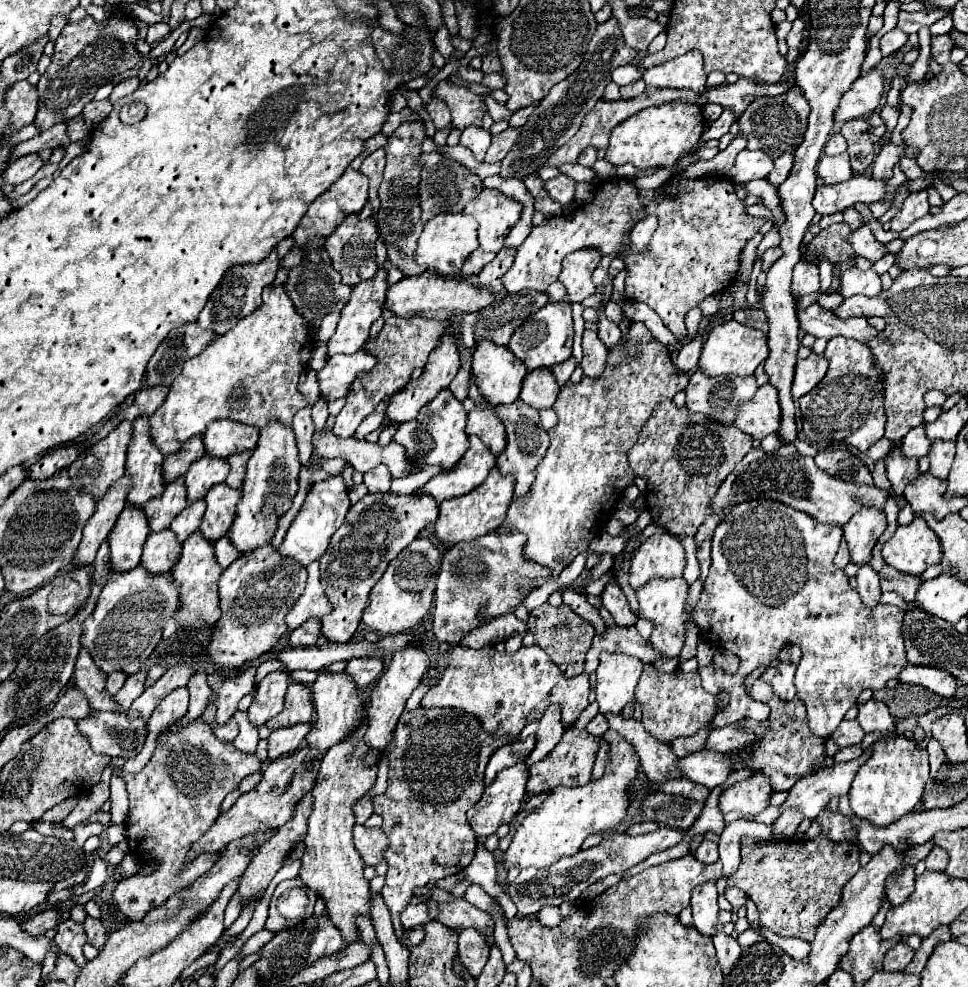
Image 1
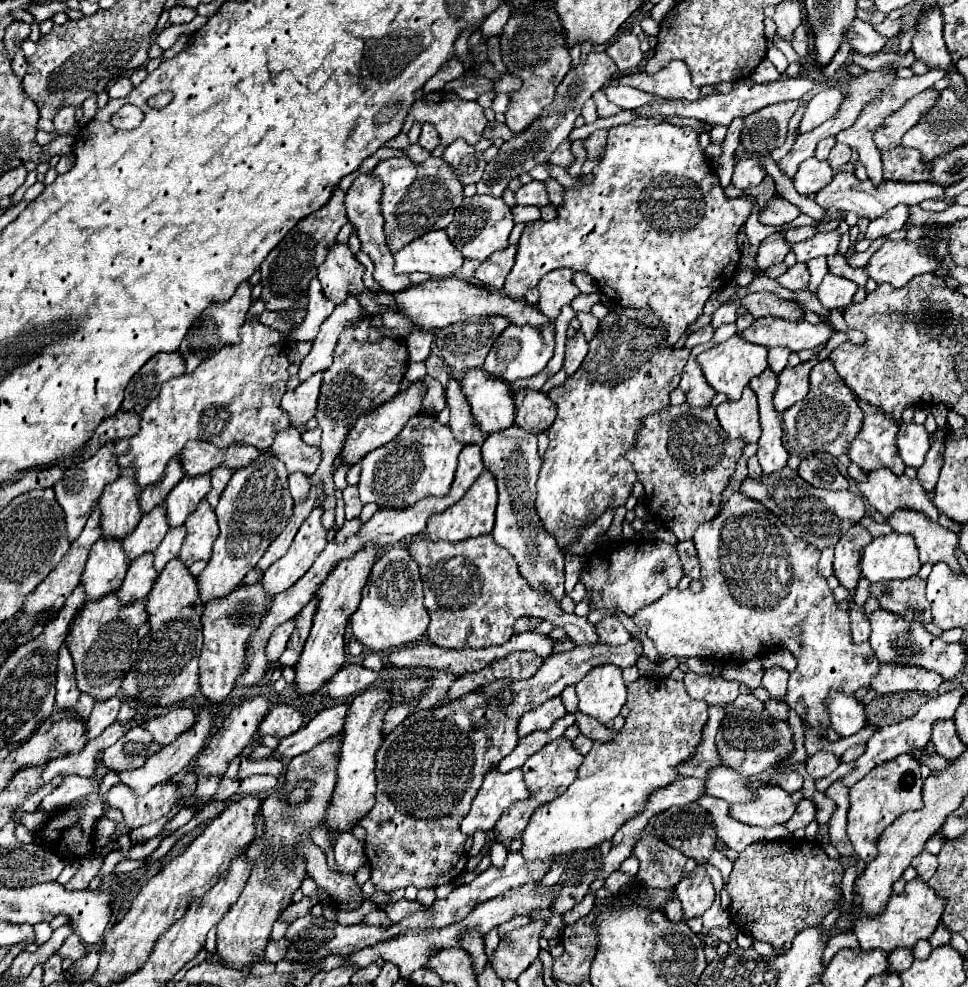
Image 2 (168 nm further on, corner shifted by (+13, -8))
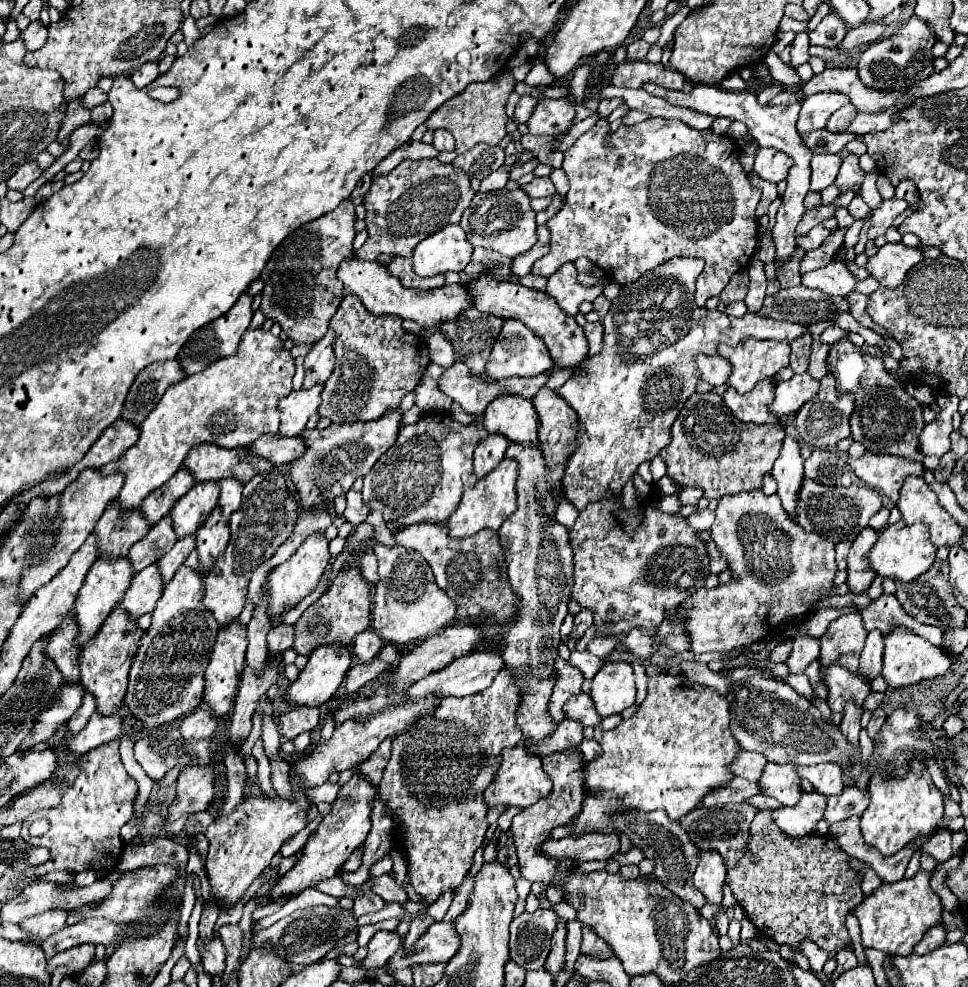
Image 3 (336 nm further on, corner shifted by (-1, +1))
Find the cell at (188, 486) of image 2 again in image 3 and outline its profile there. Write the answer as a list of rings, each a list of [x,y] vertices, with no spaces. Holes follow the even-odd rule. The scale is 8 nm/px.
[[[212,480],[206,484],[194,484],[172,508],[174,532],[178,538],[194,534],[206,520],[206,514],[218,504],[220,488]]]

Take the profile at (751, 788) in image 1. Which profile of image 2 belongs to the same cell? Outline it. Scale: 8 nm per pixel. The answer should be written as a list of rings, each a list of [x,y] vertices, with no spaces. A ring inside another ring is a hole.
[[[764,785],[758,789],[758,797],[750,803],[730,805],[730,815],[740,823],[754,827],[774,827],[784,825],[796,811],[796,803],[790,793],[780,787]]]

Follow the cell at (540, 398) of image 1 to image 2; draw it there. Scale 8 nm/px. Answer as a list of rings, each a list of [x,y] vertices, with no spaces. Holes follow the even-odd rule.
[[[520,389],[514,395],[516,425],[528,433],[544,433],[550,429],[556,417],[556,405],[542,391]]]

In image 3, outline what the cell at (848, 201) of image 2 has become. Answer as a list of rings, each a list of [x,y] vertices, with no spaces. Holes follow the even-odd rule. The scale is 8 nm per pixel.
[[[850,154],[850,156],[846,156],[846,158],[842,160],[840,174],[838,174],[838,178],[836,178],[834,184],[836,184],[836,186],[840,188],[840,192],[844,194],[844,192],[852,190],[854,186],[860,186],[860,184],[864,182],[864,178],[866,178],[866,172],[860,168],[858,156]]]

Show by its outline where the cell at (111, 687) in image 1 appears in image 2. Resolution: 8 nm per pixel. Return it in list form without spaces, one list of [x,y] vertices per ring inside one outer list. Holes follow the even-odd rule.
[[[82,693],[82,695],[80,695],[80,701],[76,701],[76,705],[72,705],[70,711],[72,711],[72,715],[76,715],[78,719],[88,719],[88,715],[92,713],[94,703],[96,703],[96,699],[92,699],[92,697],[88,697],[88,695]]]

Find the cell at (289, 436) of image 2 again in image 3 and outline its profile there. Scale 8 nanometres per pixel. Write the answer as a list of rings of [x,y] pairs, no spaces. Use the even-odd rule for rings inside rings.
[[[280,434],[260,436],[254,444],[250,444],[250,450],[272,460],[274,464],[290,464],[306,452],[306,440],[302,436],[288,438]]]

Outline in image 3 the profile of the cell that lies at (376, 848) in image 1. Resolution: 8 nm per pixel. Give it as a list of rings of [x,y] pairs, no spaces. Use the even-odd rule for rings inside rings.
[[[360,846],[358,850],[354,850],[352,854],[350,854],[350,858],[346,858],[346,862],[344,862],[344,870],[348,870],[348,872],[352,872],[352,870],[356,870],[358,866],[360,866],[360,860],[362,860],[362,856],[364,856],[364,846]]]

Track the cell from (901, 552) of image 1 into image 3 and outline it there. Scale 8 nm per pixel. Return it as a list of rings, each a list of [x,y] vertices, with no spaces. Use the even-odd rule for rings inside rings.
[[[900,520],[888,526],[886,530],[880,532],[878,542],[870,550],[870,566],[878,572],[878,576],[888,576],[902,582],[918,578],[922,572],[926,572],[934,564],[934,560],[936,560],[936,548],[930,542],[928,526],[922,522],[908,526]]]

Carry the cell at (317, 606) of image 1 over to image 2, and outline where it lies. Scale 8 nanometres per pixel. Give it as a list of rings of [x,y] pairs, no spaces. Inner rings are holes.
[[[294,619],[286,621],[284,625],[280,625],[280,627],[274,629],[274,633],[270,635],[270,641],[266,645],[266,657],[268,657],[268,661],[278,661],[278,657],[286,649],[286,643],[288,643],[292,631],[294,631]]]

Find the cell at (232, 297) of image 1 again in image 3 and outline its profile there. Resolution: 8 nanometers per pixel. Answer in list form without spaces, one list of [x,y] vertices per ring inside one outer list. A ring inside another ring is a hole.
[[[244,292],[238,302],[220,318],[212,320],[210,324],[202,326],[198,332],[194,332],[194,336],[190,336],[190,340],[182,346],[182,350],[178,352],[178,360],[184,368],[186,374],[196,374],[200,370],[204,370],[206,366],[210,366],[214,360],[220,360],[224,356],[232,356],[240,344],[242,334],[248,330],[252,320],[252,296],[248,292]]]

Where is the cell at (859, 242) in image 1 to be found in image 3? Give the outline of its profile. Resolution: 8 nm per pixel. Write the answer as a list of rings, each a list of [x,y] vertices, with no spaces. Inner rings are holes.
[[[818,226],[818,228],[812,228],[806,236],[800,236],[796,240],[796,244],[804,250],[812,250],[812,248],[818,248],[818,244],[822,244],[828,234],[832,234],[832,230],[828,230],[824,226]]]

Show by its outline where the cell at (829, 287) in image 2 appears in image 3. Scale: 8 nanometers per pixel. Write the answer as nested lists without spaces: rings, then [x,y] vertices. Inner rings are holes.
[[[830,262],[826,268],[802,274],[802,286],[818,288],[828,296],[846,296],[854,290],[858,278],[846,268],[844,262]]]

